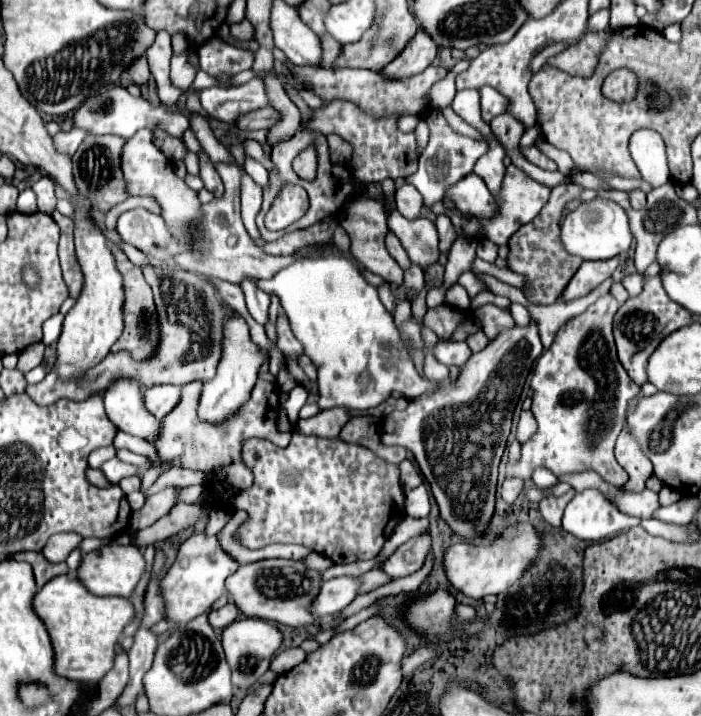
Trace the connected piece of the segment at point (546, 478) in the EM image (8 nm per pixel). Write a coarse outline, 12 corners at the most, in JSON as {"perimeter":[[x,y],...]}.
{"perimeter":[[547,469],[533,473],[533,483],[539,489],[551,489],[557,485]]}

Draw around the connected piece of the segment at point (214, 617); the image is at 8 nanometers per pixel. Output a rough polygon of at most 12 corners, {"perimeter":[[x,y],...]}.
{"perimeter":[[233,603],[209,611],[209,625],[225,629],[239,617]]}

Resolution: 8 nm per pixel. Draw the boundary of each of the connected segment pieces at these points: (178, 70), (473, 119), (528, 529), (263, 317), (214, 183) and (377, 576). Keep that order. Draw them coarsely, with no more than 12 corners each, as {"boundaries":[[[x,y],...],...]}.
{"boundaries":[[[173,55],[171,85],[187,91],[195,79],[195,67],[187,55]],[[479,89],[455,95],[451,107],[463,121],[497,140],[487,123],[481,123]],[[517,523],[489,547],[445,549],[449,583],[471,599],[507,591],[539,557],[535,527]],[[245,279],[247,309],[259,325],[269,323],[269,293]],[[199,153],[199,175],[205,187],[223,195],[223,181],[215,165]],[[379,569],[359,577],[359,595],[391,581]]]}

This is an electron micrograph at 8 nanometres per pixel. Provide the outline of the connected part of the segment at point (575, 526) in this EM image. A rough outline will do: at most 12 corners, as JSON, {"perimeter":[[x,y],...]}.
{"perimeter":[[597,489],[575,493],[563,529],[601,541],[629,529],[629,515]]}

